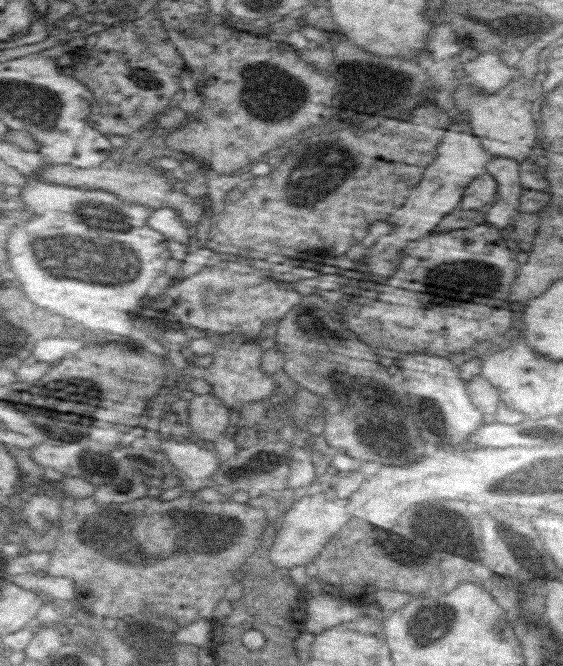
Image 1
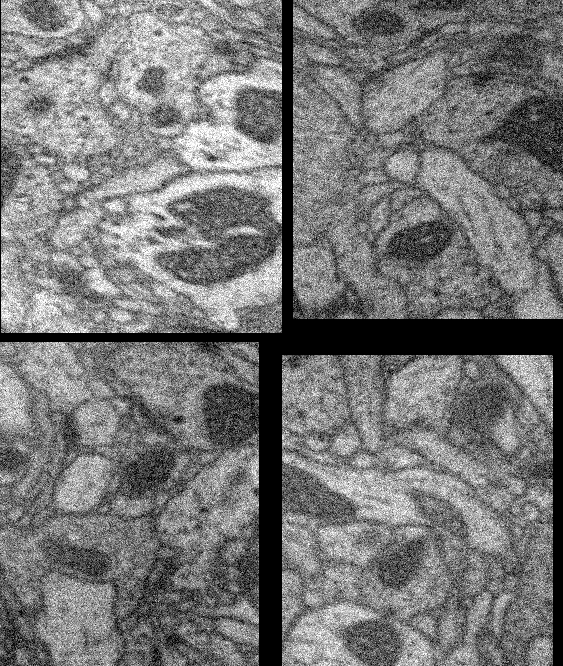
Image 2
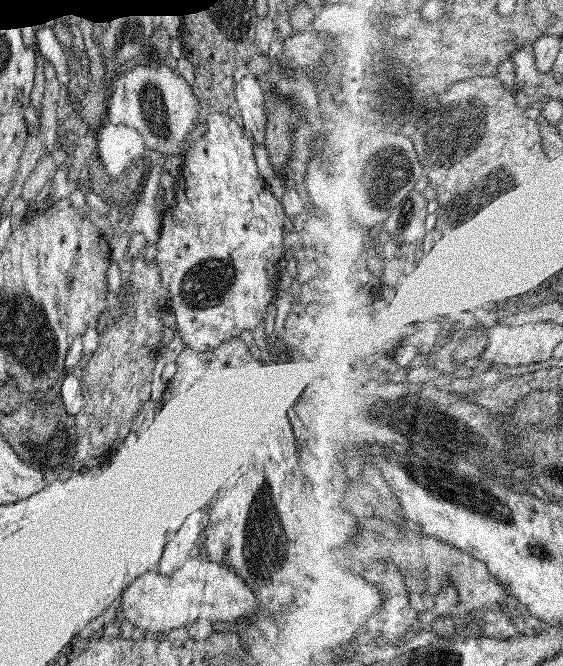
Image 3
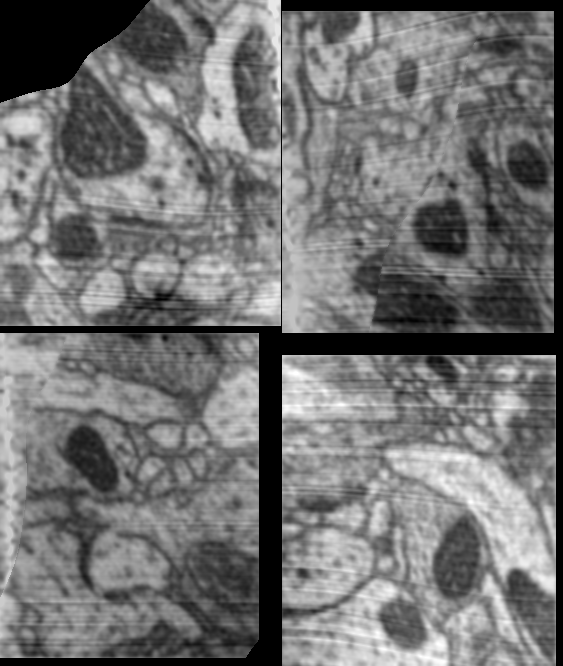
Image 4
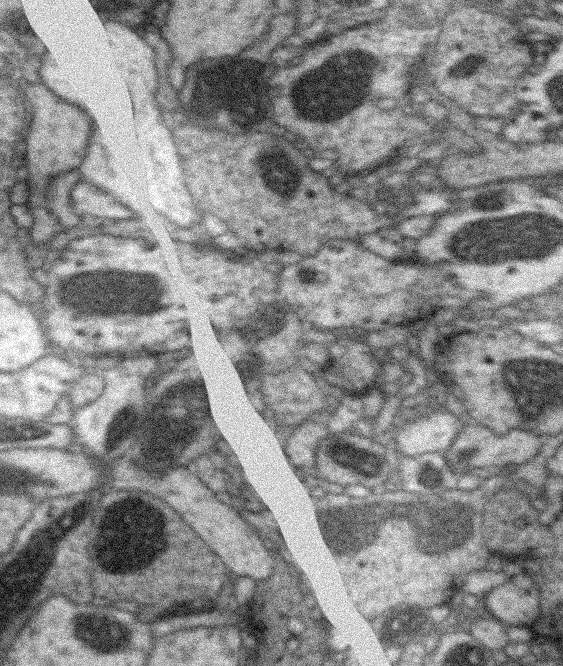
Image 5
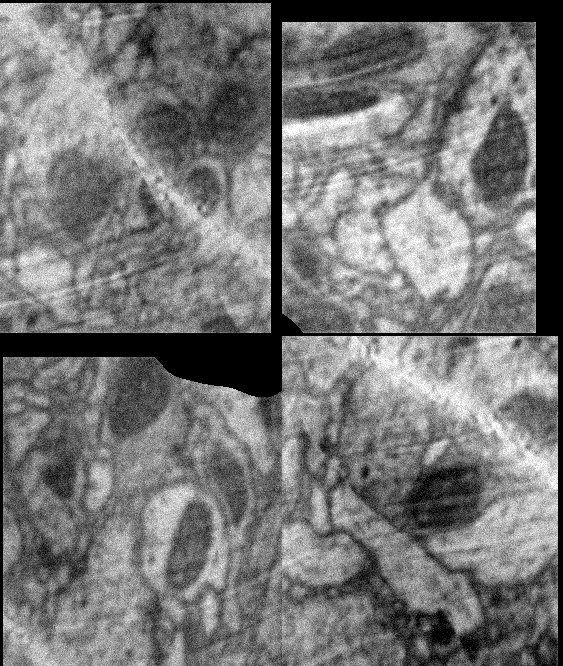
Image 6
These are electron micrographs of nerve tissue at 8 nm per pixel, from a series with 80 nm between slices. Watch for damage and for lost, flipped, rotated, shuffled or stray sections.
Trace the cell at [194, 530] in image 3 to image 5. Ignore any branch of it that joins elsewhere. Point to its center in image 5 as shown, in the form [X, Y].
[88, 200]

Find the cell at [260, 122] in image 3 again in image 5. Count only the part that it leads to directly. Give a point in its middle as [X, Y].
[549, 333]

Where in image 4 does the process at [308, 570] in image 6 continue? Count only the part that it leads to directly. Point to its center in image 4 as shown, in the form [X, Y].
[243, 410]

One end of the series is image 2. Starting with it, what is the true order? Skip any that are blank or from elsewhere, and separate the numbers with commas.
2, 4, 1, 5, 6, 3

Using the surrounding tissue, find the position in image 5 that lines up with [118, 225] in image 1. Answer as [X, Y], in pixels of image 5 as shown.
[475, 208]

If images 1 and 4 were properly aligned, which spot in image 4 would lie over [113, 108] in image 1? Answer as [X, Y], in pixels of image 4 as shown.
[372, 74]

